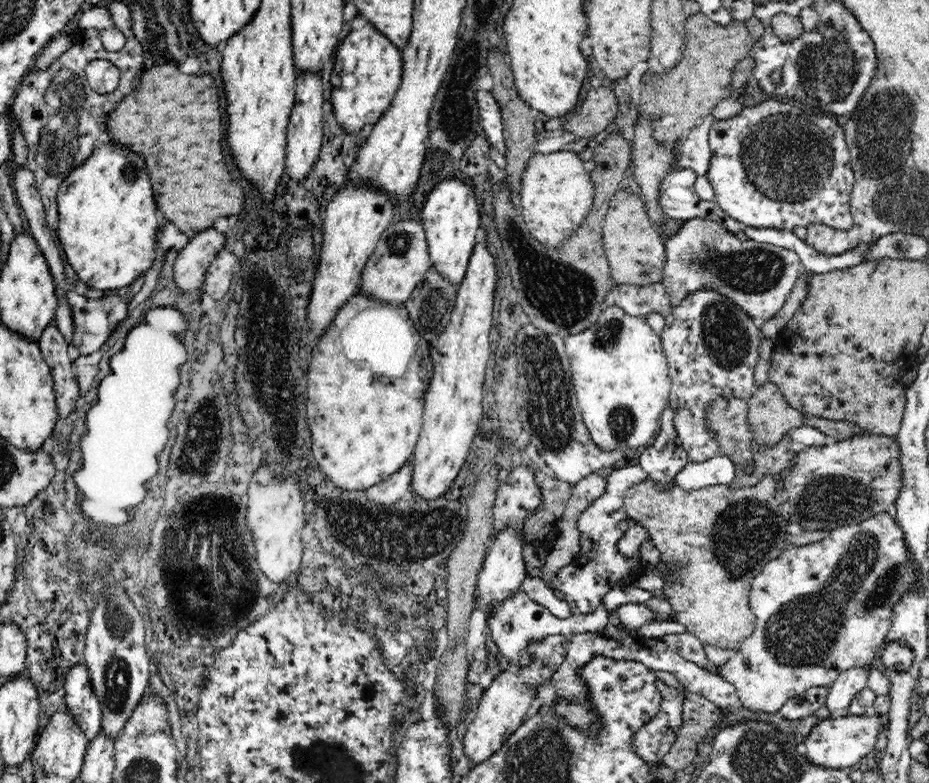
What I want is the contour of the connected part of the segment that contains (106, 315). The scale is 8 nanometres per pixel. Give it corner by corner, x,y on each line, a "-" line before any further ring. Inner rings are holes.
66,290
63,298
72,312
72,345
78,348
82,356
100,350
128,312
128,302
124,304
118,296
110,296
108,302
108,298
91,299

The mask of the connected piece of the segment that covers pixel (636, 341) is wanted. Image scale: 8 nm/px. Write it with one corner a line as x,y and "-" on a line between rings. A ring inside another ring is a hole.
620,307
604,309
600,318
582,332
564,337
570,361
577,403
592,440
608,452
638,450
656,436
658,420
669,404
672,379
661,338
643,318
632,316

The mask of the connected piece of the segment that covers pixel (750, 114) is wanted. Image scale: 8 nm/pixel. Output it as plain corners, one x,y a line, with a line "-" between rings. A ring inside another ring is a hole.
776,98
765,99
757,105
750,102
748,106
744,106
743,109
732,118
715,121
714,124
712,124
708,138
712,158
709,161
710,167
707,178
715,192
713,201
728,216
734,218
734,220
746,226
753,226
754,228
775,228
776,230
786,231
793,231
794,228
798,228
798,226
808,227
808,224
837,228
841,231
852,228
853,218
850,214
849,200
855,183
855,176
848,146
846,146
846,142
844,142
844,130
832,120
832,116
808,108
801,110
792,104
788,104
788,102
783,102
783,100
778,101

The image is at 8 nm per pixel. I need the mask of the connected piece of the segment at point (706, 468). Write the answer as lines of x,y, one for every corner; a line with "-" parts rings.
716,455
704,462
688,462
676,474
674,482
682,490
694,490
714,485
730,485
736,467
730,457

